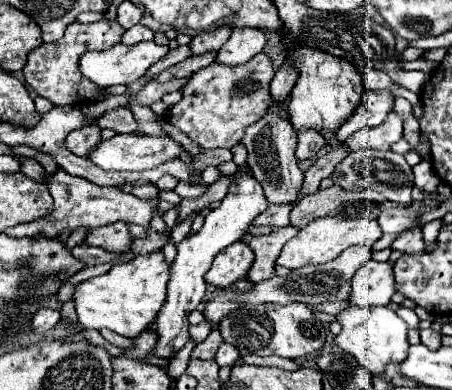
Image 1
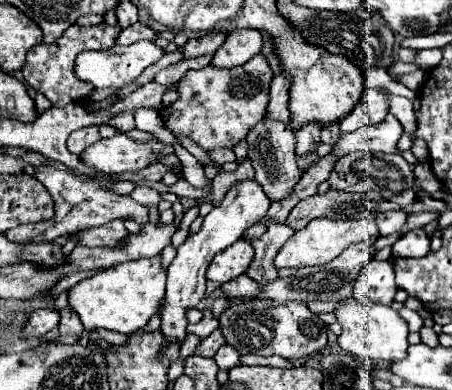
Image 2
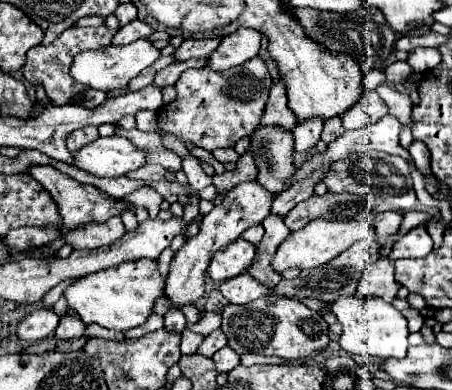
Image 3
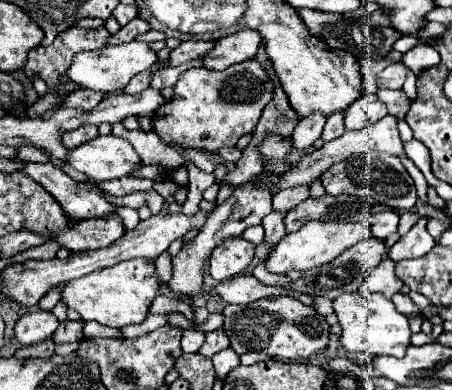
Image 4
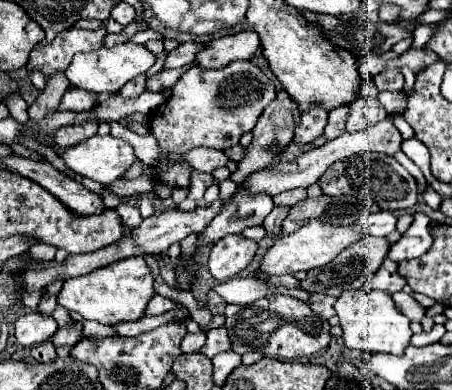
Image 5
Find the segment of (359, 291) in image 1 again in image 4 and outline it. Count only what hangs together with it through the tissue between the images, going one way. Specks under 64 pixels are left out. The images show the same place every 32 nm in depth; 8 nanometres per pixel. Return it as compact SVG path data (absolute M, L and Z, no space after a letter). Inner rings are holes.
M384 258L378 266L374 266L366 280L360 286L360 294L368 296L368 294L384 294L386 298L392 298L396 292L400 292L404 284L400 284L400 280L396 280L394 276L394 262L390 258Z

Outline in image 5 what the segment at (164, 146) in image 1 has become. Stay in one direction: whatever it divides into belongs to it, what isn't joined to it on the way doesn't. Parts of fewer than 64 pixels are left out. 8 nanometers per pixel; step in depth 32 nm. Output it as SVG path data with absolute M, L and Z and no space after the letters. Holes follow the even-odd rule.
M92 136L72 148L64 148L60 158L72 172L100 184L122 178L136 162L132 146L114 136Z

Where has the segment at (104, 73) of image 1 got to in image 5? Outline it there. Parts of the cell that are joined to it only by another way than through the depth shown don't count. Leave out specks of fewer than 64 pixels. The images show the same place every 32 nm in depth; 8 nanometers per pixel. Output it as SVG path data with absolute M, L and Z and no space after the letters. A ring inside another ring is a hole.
M126 42L126 44L118 44L112 48L100 48L94 52L80 52L74 56L72 64L66 70L66 76L70 80L70 84L74 84L76 88L84 88L96 94L116 94L126 82L130 82L134 76L144 74L152 64L156 62L156 56L144 46L144 44L134 44L134 42Z

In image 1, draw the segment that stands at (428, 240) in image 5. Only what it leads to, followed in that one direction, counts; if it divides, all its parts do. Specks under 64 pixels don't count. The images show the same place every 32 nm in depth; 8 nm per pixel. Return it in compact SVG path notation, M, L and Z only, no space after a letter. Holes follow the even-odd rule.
M406 230L396 236L392 242L392 250L400 254L424 254L424 242L422 242L422 230Z

